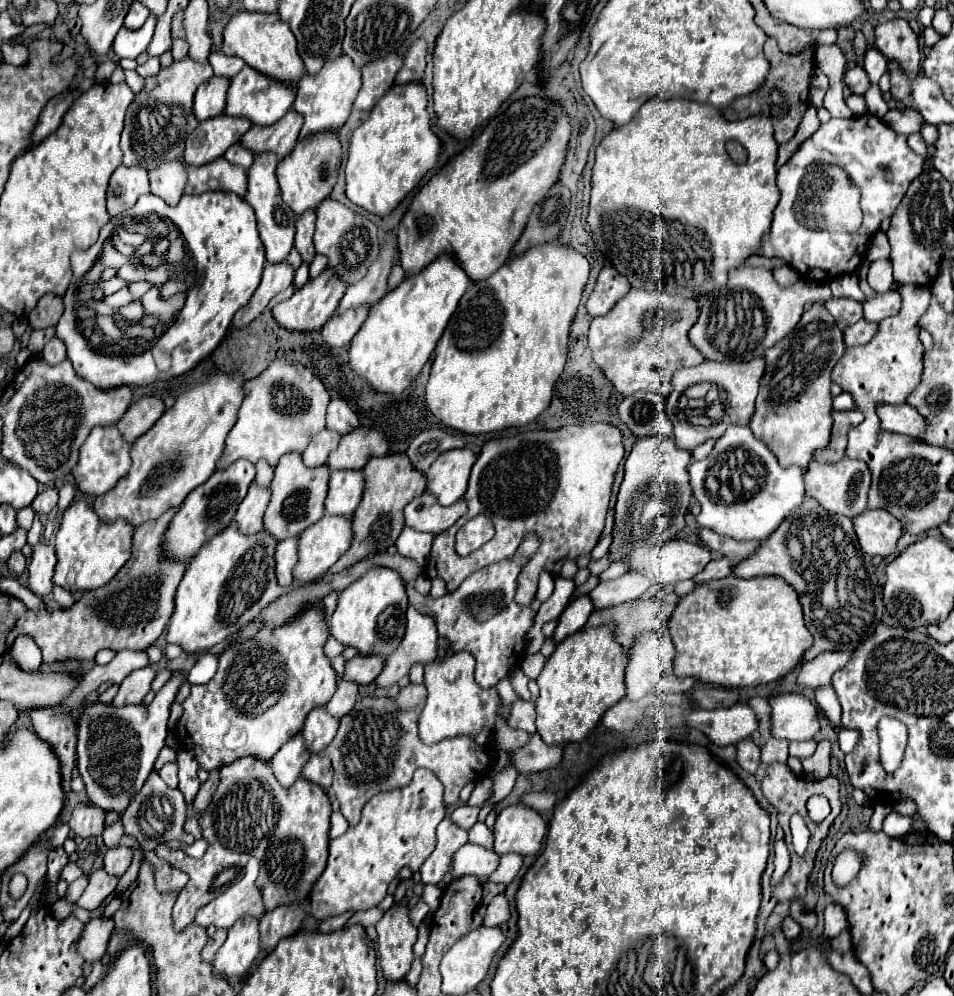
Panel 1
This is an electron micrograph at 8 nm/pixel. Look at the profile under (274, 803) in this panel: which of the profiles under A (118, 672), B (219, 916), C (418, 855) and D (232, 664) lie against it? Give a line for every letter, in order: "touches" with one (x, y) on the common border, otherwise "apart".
A: apart
B: touches (205, 904)
C: touches (321, 872)
D: touches (245, 756)

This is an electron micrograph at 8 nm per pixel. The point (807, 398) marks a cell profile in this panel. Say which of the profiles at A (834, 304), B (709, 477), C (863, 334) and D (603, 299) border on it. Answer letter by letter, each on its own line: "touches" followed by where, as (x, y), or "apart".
A: touches (833, 317)
B: touches (774, 452)
C: touches (843, 339)
D: apart

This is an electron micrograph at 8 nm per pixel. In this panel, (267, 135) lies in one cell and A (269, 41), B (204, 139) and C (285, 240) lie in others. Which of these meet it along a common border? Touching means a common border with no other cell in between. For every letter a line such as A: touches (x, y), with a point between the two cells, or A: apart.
A: apart
B: touches (244, 133)
C: touches (271, 151)

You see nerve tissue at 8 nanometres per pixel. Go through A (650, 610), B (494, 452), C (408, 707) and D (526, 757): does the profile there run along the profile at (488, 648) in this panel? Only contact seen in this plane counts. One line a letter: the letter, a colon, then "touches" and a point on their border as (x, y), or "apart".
A: apart
B: touches (502, 561)
C: apart
D: apart

